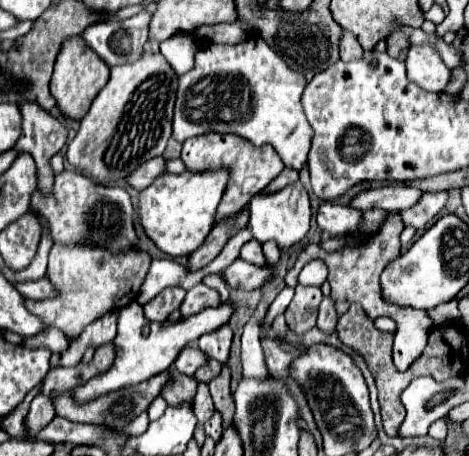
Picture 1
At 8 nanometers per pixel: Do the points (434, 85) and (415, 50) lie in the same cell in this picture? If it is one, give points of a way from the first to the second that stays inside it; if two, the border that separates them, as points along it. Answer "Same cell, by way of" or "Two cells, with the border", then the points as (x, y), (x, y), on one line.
Same cell, by way of (427, 69)

